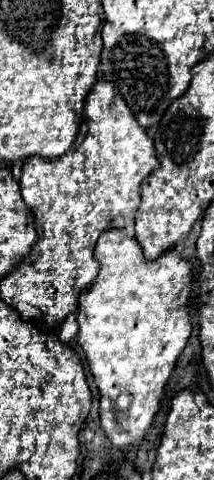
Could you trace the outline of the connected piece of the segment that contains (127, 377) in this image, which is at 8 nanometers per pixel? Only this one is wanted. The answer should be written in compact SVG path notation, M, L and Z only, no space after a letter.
M127 230L103 232L95 258L101 264L99 274L79 298L79 344L101 394L101 426L117 448L125 448L149 430L165 384L189 340L189 296L195 272L175 248L155 260L143 258L139 242Z

